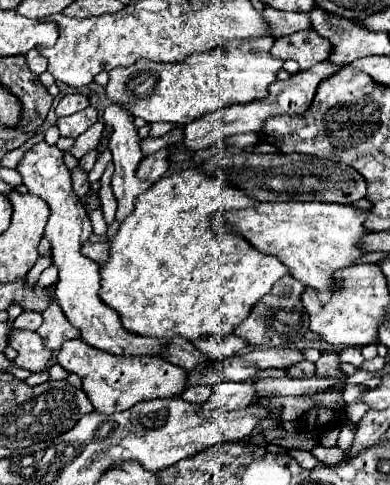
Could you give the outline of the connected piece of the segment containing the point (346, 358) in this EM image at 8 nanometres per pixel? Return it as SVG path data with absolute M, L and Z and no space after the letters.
M345 348L343 352L341 352L341 360L343 362L349 362L349 364L353 364L353 366L361 366L361 362L363 362L363 354L361 354L361 350L359 348Z

